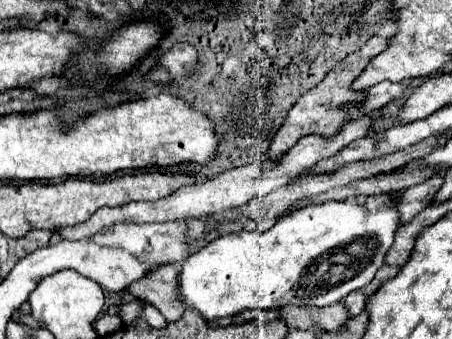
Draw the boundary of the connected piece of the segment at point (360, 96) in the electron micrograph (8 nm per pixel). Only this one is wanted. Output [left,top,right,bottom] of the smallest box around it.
[270,37,390,161]

